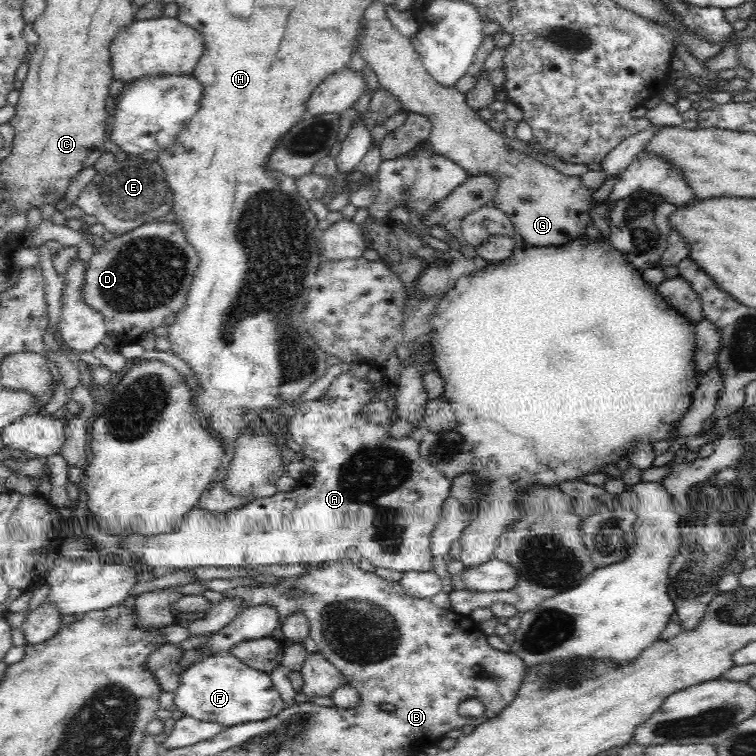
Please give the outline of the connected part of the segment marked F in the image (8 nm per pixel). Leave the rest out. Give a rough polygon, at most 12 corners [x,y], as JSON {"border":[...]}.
{"border":[[232,655],[185,669],[174,704],[226,727],[286,706],[269,674]]}

